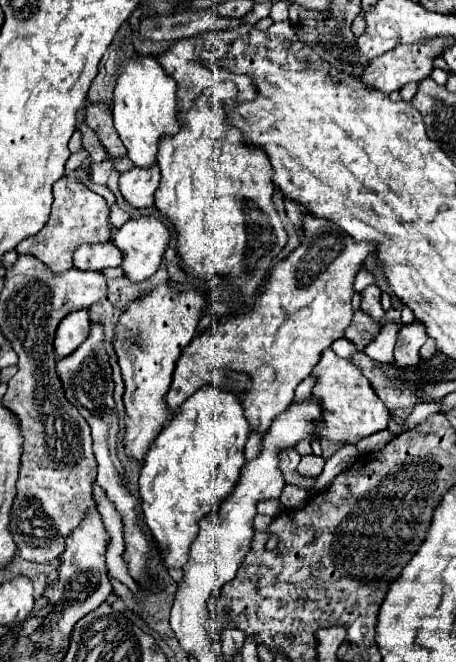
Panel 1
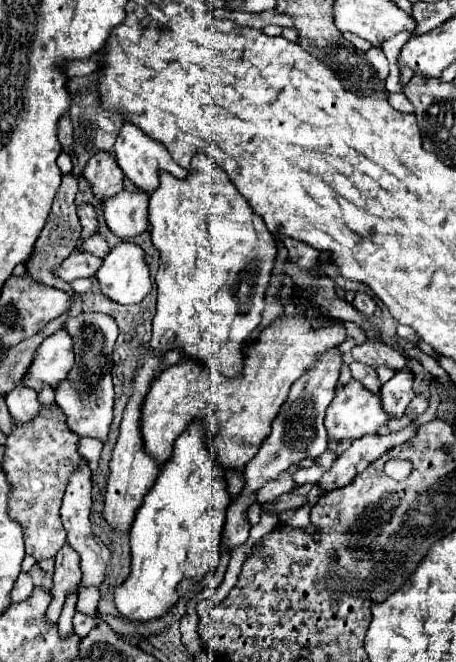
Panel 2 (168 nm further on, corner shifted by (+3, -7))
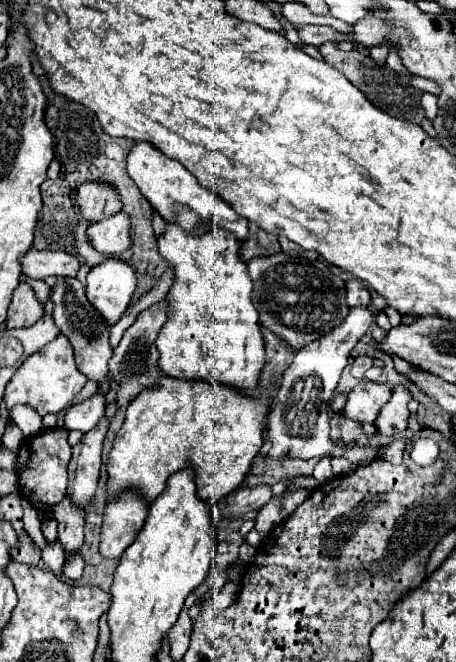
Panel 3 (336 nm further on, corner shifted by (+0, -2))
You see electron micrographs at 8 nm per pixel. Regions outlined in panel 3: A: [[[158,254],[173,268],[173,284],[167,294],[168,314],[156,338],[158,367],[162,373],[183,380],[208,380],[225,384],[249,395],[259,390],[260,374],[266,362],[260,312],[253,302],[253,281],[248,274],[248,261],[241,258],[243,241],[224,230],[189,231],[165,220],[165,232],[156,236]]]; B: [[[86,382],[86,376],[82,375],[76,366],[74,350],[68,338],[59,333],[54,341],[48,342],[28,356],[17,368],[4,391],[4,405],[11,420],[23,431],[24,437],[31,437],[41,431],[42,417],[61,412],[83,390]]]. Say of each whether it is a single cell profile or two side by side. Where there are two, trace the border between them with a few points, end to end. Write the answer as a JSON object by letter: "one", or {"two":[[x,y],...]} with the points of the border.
{"A":"one","B":{"two":[[8,409],[12,405],[27,404],[42,416]]}}

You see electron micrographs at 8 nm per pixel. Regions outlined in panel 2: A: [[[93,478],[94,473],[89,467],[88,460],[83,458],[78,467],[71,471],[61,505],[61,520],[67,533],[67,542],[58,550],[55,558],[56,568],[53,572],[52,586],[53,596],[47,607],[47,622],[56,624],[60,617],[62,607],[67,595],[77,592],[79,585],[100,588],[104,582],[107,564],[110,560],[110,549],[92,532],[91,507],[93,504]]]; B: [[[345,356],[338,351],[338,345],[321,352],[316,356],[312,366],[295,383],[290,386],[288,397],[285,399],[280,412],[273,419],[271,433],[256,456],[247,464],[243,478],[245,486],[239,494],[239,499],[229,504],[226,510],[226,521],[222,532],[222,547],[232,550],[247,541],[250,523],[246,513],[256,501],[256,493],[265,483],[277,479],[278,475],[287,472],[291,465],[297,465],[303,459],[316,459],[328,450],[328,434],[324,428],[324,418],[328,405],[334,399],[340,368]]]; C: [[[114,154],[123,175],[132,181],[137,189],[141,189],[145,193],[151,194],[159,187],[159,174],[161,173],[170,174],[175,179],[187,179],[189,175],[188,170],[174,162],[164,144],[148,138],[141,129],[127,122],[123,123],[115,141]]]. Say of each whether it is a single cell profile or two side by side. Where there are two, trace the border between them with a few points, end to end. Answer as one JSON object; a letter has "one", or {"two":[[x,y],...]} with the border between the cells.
{"A":{"two":[[67,541],[79,557],[81,583]]},"B":"one","C":"one"}

